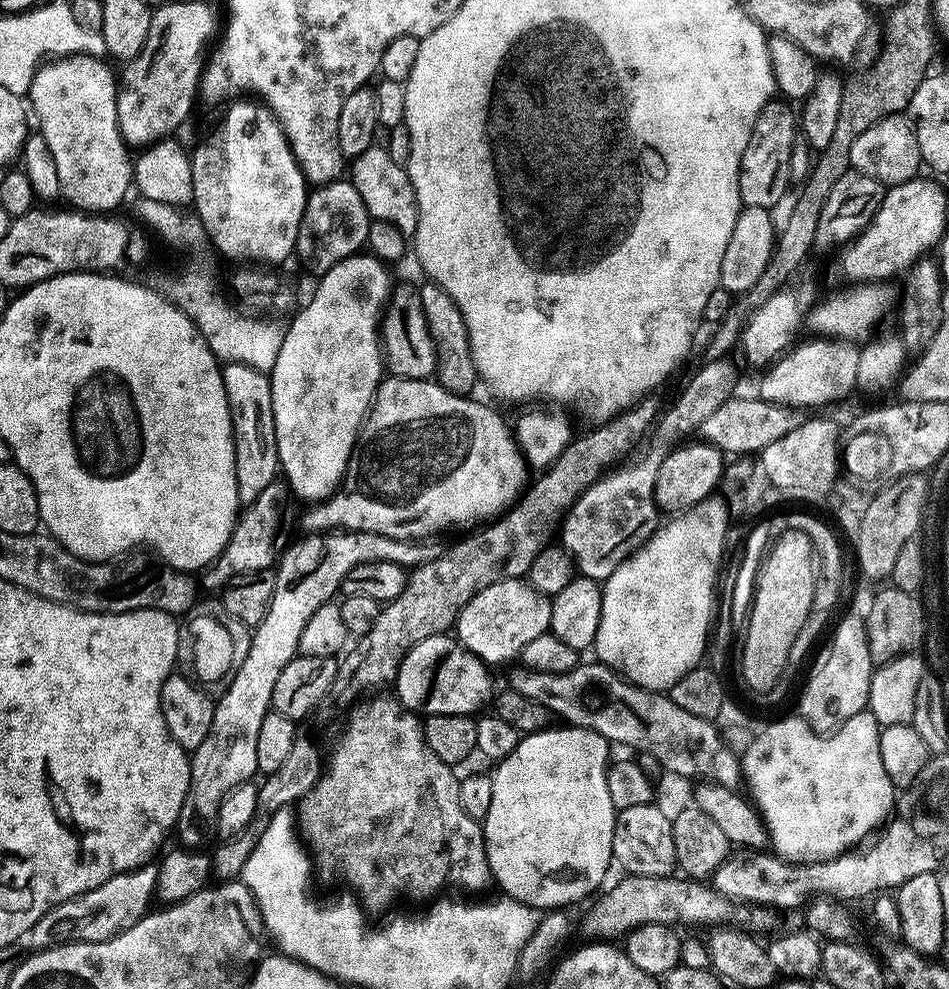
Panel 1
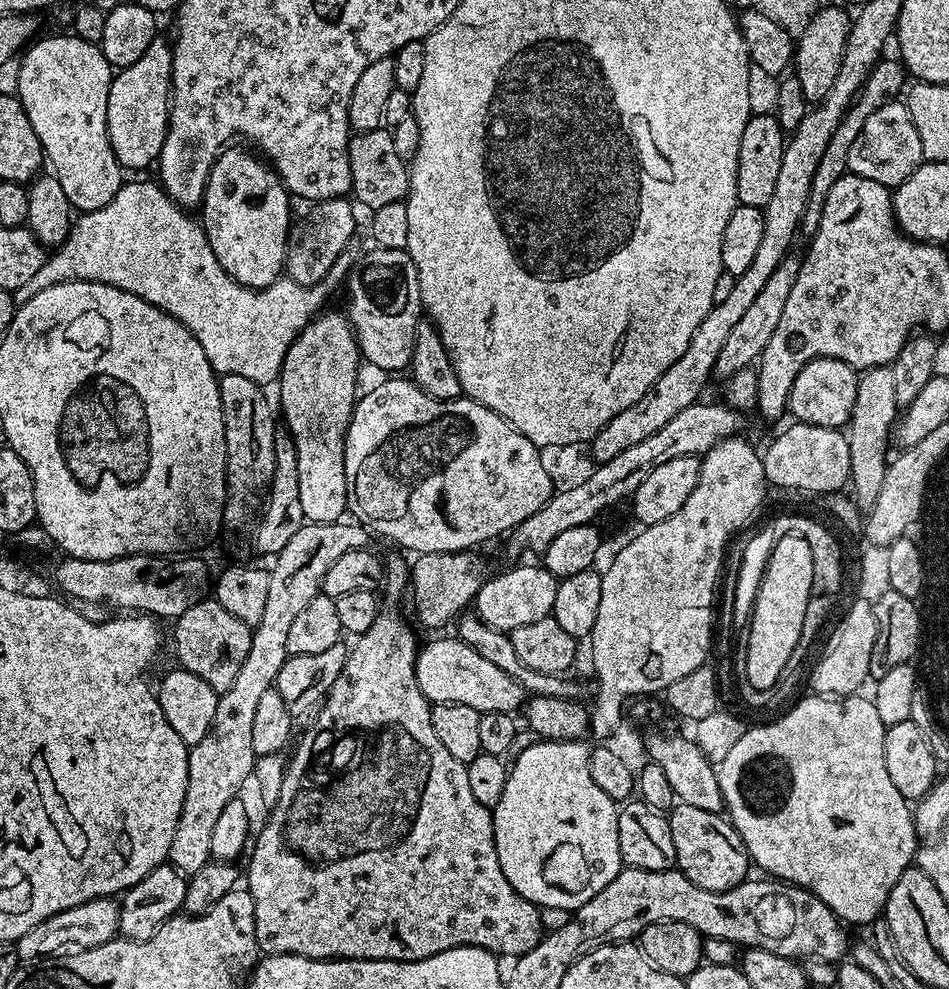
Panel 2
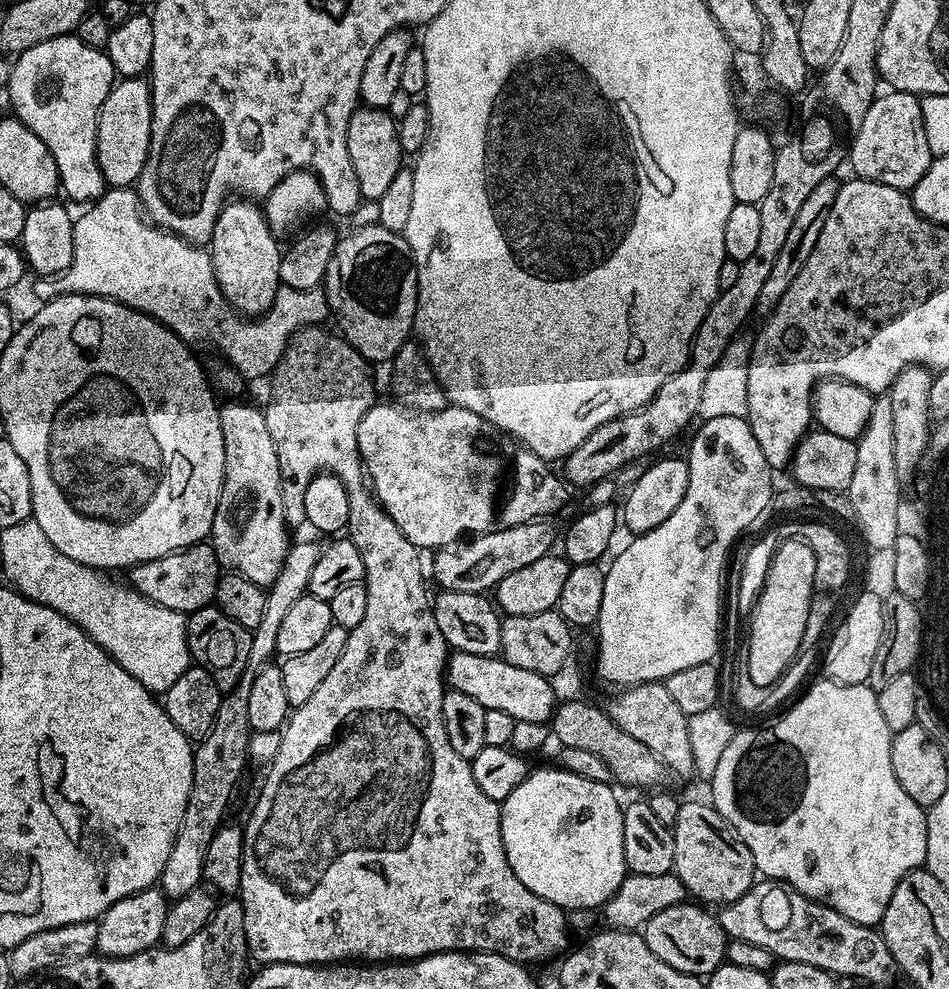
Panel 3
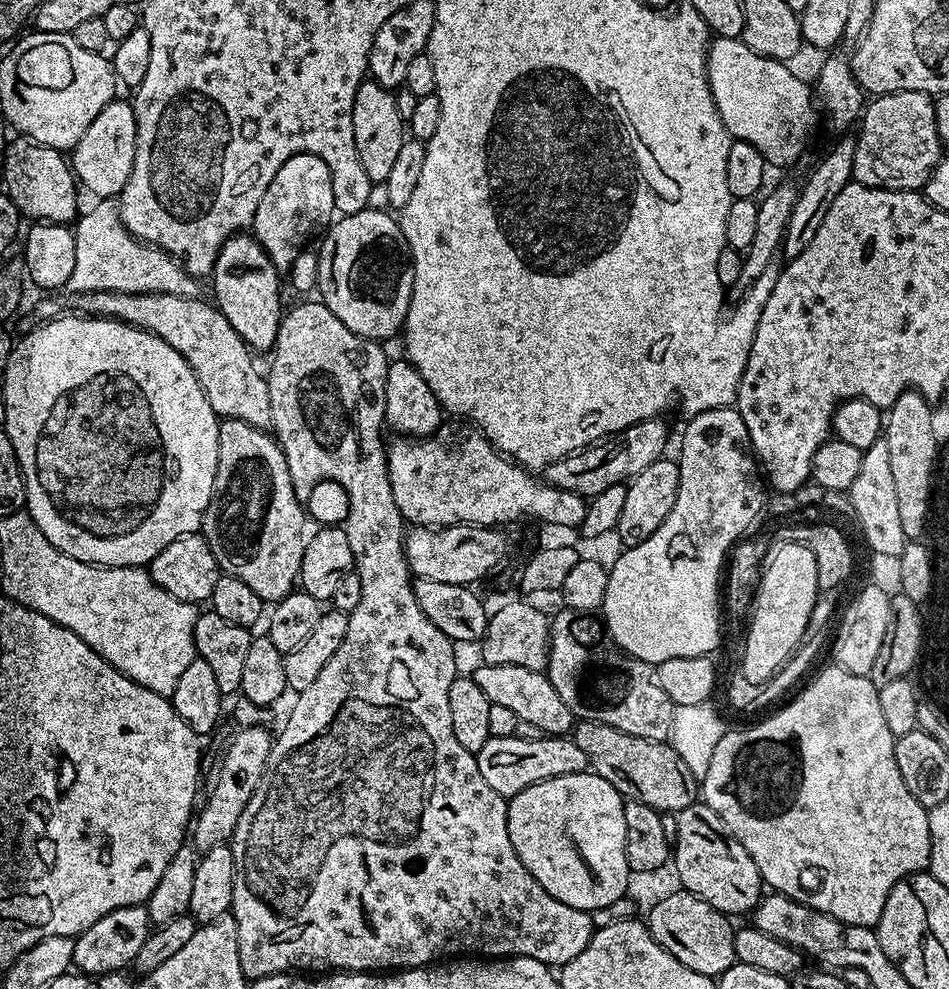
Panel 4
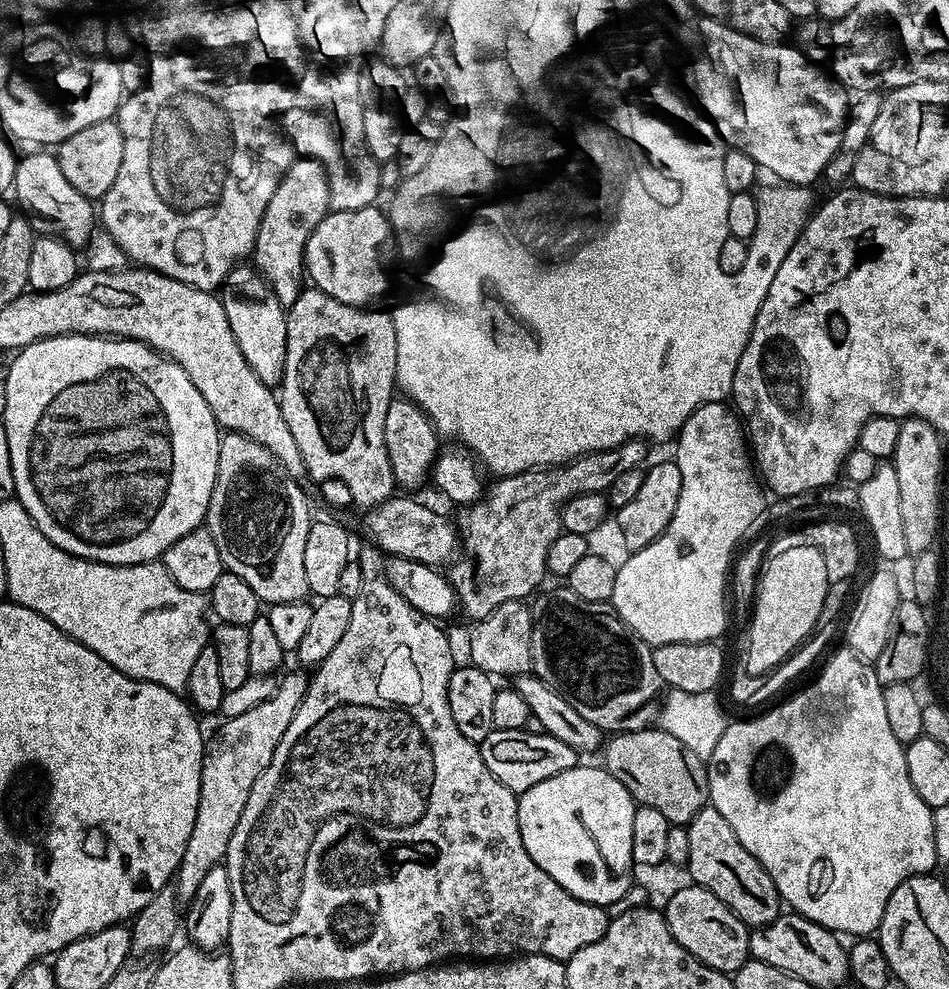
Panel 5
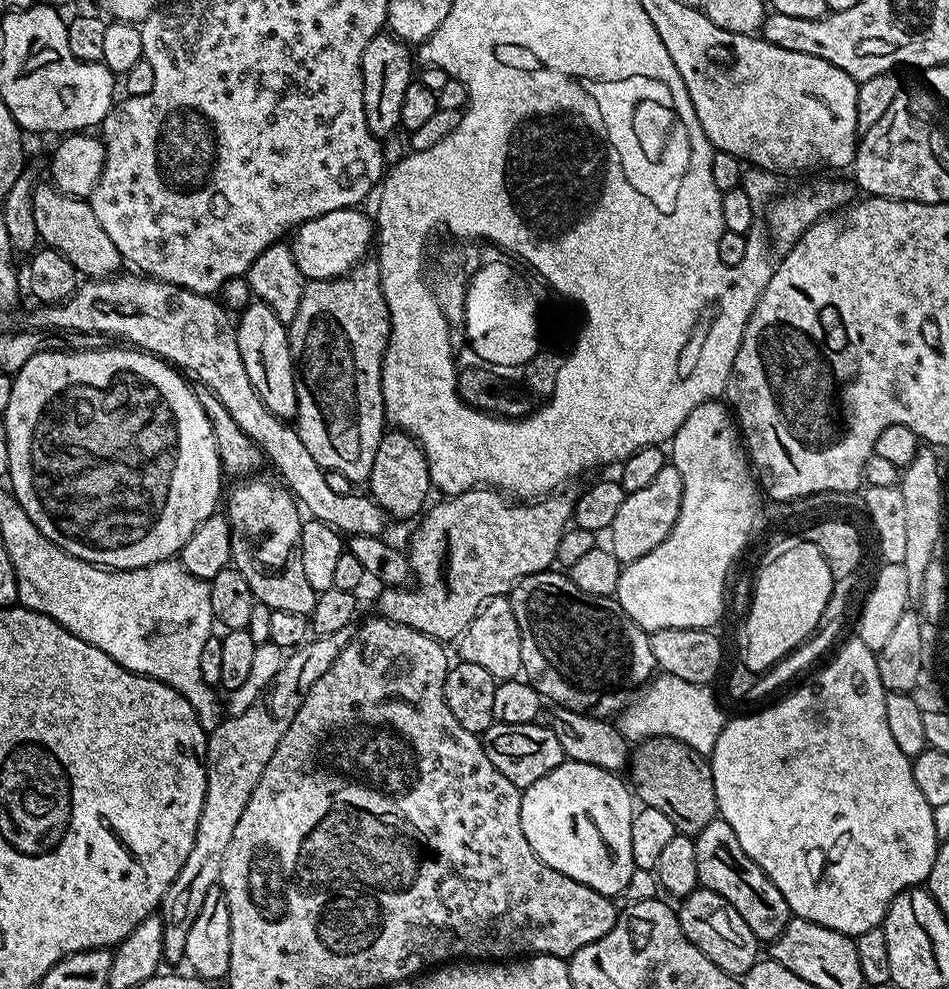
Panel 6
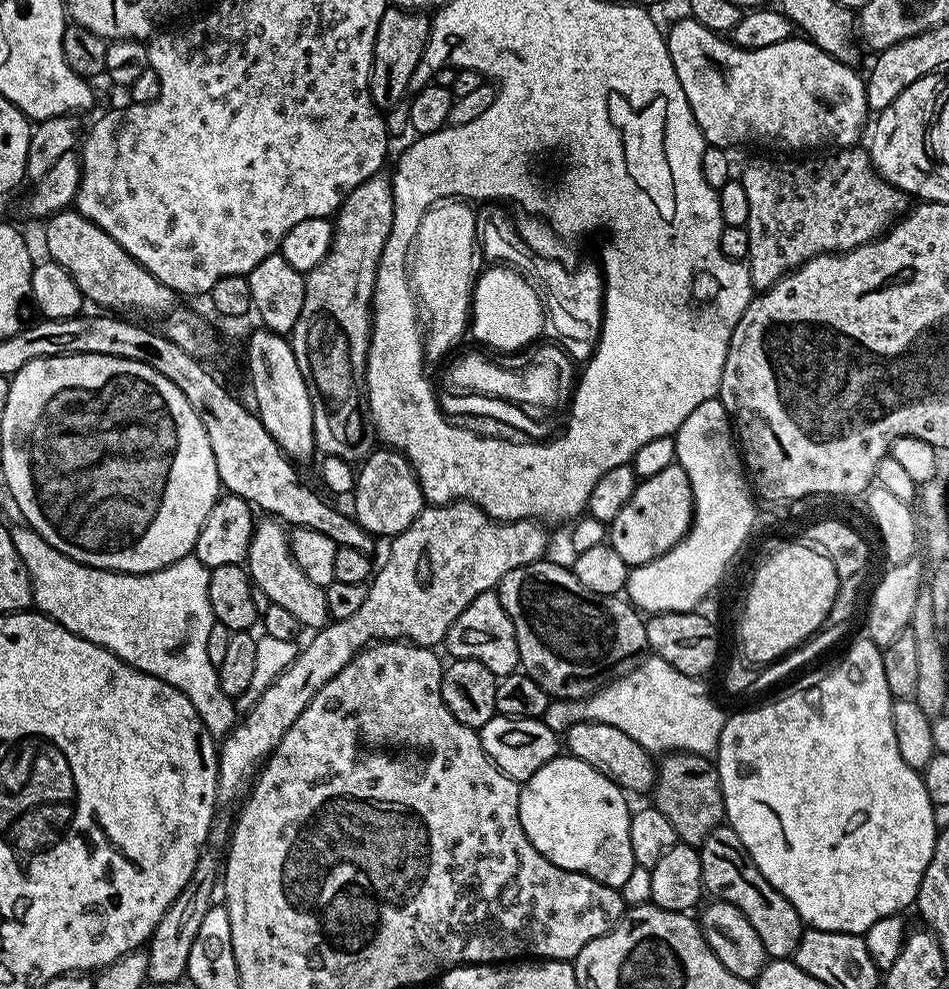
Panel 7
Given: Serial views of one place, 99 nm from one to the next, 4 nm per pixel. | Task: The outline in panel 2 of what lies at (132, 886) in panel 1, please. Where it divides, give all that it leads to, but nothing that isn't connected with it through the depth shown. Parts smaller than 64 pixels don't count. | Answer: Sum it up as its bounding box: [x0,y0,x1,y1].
[15,896,120,962]

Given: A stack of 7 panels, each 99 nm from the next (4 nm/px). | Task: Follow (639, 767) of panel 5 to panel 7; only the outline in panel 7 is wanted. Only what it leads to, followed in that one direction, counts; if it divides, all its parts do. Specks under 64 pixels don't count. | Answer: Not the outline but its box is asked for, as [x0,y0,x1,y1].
[655,752,725,846]

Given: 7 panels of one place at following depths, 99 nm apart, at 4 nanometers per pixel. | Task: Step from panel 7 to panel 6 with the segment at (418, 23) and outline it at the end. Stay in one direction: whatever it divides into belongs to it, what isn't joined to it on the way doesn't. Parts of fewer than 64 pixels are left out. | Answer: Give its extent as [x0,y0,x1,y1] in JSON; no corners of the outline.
[362,30,414,138]

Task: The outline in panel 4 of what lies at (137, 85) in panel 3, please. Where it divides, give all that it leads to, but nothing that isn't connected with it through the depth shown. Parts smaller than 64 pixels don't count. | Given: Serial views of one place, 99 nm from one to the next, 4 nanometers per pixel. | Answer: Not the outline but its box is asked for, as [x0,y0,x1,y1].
[70,98,136,198]

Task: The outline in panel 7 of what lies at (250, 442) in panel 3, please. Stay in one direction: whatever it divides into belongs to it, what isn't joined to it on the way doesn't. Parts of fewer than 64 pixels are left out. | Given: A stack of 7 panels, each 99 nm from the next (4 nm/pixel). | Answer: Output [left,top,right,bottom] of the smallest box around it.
[246,518,330,630]

